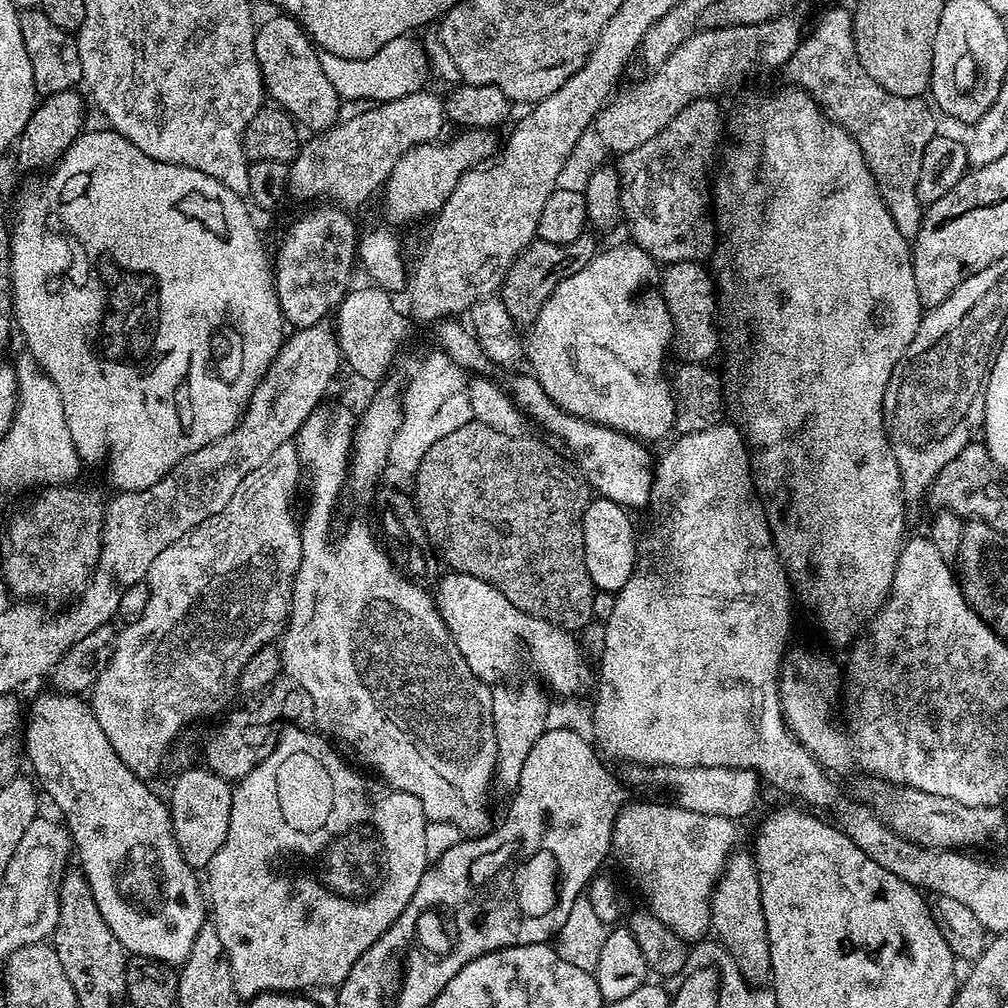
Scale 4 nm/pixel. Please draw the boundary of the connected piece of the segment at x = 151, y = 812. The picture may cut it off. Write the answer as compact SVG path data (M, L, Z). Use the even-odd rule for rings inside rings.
M55 690L47 691L32 704L32 721L29 724L27 721L22 728L22 748L27 763L29 760L33 770L40 775L39 787L48 791L50 799L56 800L57 810L64 815L63 823L70 826L78 860L80 856L78 868L96 895L98 910L102 918L106 918L106 926L110 926L125 953L167 962L172 966L183 965L190 954L192 937L198 934L202 923L202 884L192 880L194 869L184 862L182 850L176 848L176 839L170 831L169 809L160 808L159 798L152 792L144 792L145 785L138 782L138 777L128 769L126 762L112 752L87 699L79 695L65 696Z

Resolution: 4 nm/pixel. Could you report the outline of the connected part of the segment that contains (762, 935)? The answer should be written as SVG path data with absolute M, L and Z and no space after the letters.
M733 851L724 864L724 872L718 878L712 890L712 923L711 931L728 948L733 956L738 970L749 984L760 986L769 979L772 967L770 966L770 942L766 934L766 920L762 914L762 894L758 886L756 861L751 851Z

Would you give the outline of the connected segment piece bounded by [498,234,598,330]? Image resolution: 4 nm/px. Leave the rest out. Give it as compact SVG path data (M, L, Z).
M589 234L580 235L564 245L535 239L525 246L504 272L498 289L500 302L506 308L506 314L512 319L513 325L520 330L531 328L545 298L556 288L558 282L579 270L582 265L589 264L596 257L597 251L596 240Z

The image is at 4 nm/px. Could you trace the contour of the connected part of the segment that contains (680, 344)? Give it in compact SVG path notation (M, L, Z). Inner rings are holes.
M694 260L669 264L663 271L664 277L658 280L658 292L672 319L676 356L684 364L704 364L718 350L718 328L712 324L716 306L713 279L705 265Z

